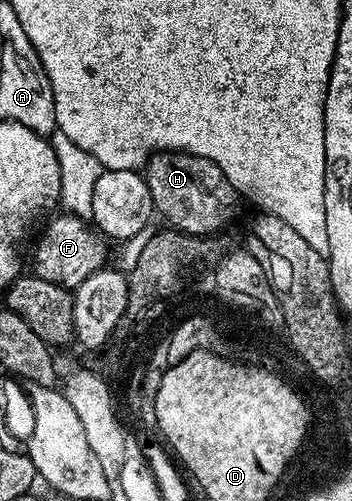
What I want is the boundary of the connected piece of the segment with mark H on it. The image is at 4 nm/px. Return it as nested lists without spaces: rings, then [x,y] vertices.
[[[162,150],[152,155],[147,166],[142,170],[144,183],[148,185],[148,191],[152,197],[152,209],[157,215],[165,218],[169,227],[175,228],[184,234],[205,236],[220,230],[236,214],[236,201],[238,195],[236,189],[226,180],[222,168],[206,158],[199,158],[193,154],[181,154],[174,150]]]

